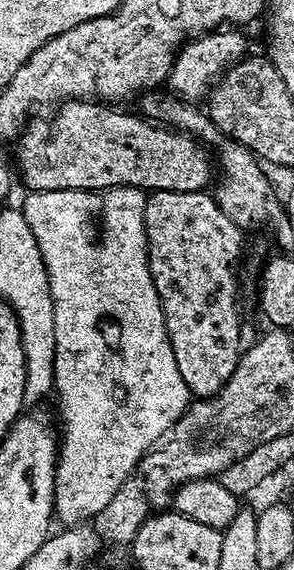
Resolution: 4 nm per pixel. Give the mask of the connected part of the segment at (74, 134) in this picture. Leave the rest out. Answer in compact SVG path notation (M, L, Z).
M69 99L55 108L56 116L49 123L40 123L33 131L25 130L19 140L21 143L18 175L19 178L20 175L24 178L27 190L33 192L74 189L103 193L110 187L139 187L145 193L157 191L200 193L207 188L204 186L208 182L209 184L213 182L213 160L195 138L167 126L157 125L139 114L136 116L128 111L115 111L112 107L115 106L103 105L98 101Z

